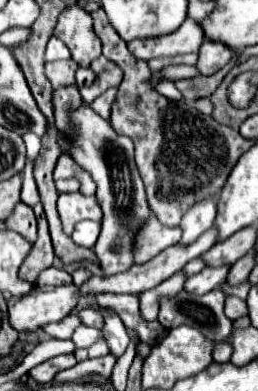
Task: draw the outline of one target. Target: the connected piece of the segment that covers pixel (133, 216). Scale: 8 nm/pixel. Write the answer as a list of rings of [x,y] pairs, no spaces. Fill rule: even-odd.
[[[81,106],[71,112],[71,134],[63,136],[57,130],[57,144],[67,146],[69,156],[75,156],[75,162],[79,162],[97,182],[97,200],[103,208],[103,220],[101,234],[95,244],[95,254],[103,274],[113,276],[129,270],[129,266],[133,264],[133,236],[151,214],[143,182],[133,160],[133,140],[117,134],[107,120],[93,112],[91,106]]]

